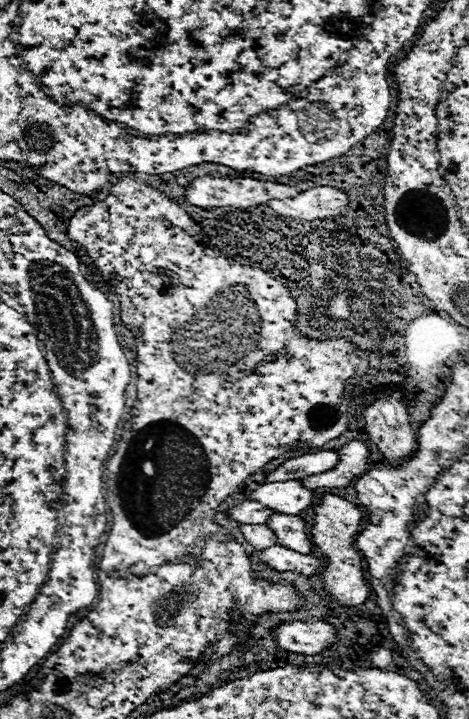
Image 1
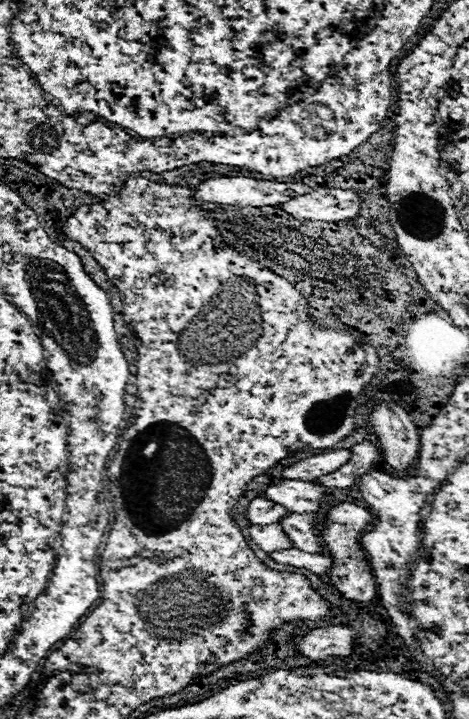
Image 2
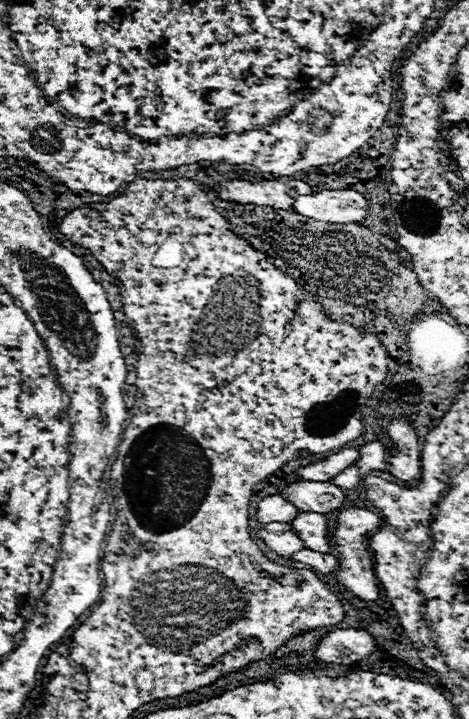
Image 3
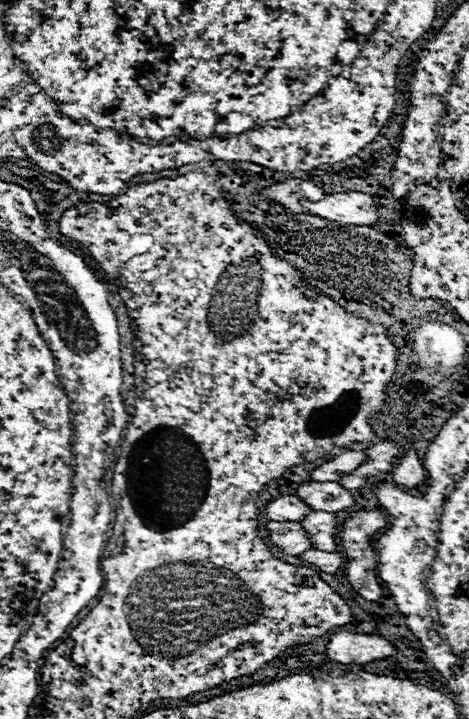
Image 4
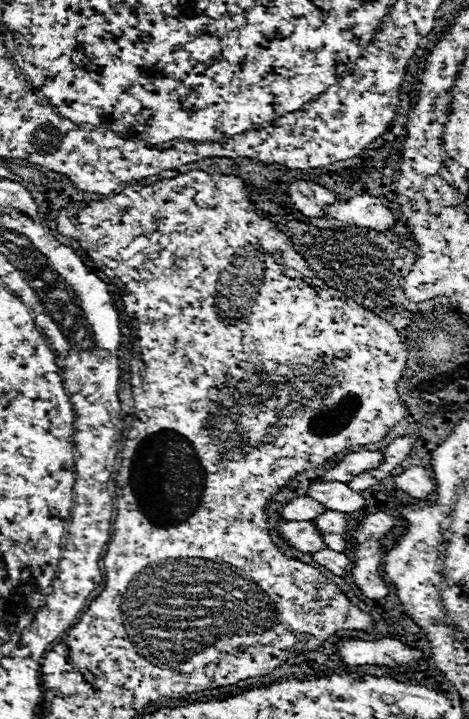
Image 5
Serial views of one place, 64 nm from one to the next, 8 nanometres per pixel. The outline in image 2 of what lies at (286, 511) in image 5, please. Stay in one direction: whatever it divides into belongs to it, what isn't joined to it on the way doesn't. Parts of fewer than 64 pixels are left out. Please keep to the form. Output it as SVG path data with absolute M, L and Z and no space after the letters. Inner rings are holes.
M254 498L244 512L244 518L250 524L274 524L278 522L282 516L286 516L288 512L282 512L282 508L278 508L278 504L270 504L268 500L262 498Z

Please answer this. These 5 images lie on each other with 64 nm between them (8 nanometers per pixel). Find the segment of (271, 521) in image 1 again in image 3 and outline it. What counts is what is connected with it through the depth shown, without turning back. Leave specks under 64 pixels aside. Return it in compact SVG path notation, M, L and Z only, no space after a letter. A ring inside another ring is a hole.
M302 512L294 520L290 520L290 526L292 526L292 532L302 540L304 548L322 552L322 554L330 552L326 514Z

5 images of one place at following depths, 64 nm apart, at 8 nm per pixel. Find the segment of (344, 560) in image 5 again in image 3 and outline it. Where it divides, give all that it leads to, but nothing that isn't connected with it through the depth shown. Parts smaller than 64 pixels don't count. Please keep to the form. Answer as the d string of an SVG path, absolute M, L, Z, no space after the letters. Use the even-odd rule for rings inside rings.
M298 550L298 552L294 552L294 554L286 556L286 558L292 560L292 562L308 564L318 574L330 574L338 566L338 558L336 556L332 556L332 554L318 554L318 552L310 552L310 550Z

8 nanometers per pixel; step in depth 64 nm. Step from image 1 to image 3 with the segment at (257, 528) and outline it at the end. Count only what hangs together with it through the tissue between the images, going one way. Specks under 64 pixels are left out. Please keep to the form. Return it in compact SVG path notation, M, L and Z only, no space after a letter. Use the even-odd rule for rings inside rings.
M272 522L266 526L260 526L256 530L256 536L276 554L294 554L294 550L302 548L302 542L298 538L294 538L294 534L290 532L290 524L286 522Z

